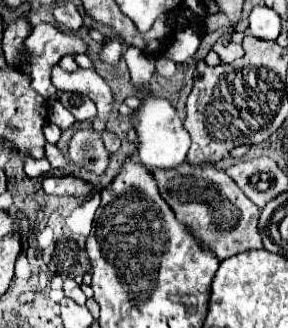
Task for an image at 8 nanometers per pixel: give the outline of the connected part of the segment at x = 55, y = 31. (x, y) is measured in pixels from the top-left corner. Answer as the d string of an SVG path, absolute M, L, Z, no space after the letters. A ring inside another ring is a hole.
M41 22L25 40L29 56L23 70L31 74L33 88L47 100L57 100L57 88L51 84L51 68L67 54L87 54L87 44L81 36L65 32L59 26Z

